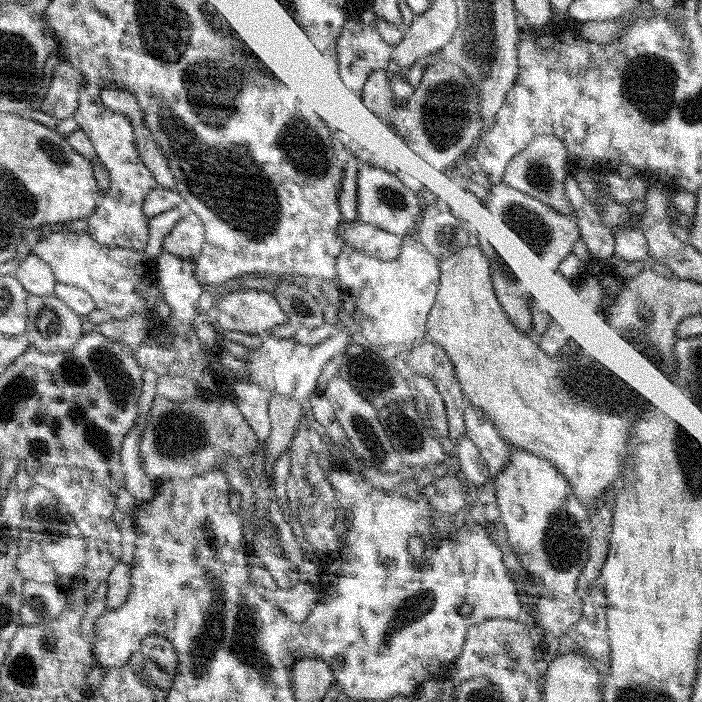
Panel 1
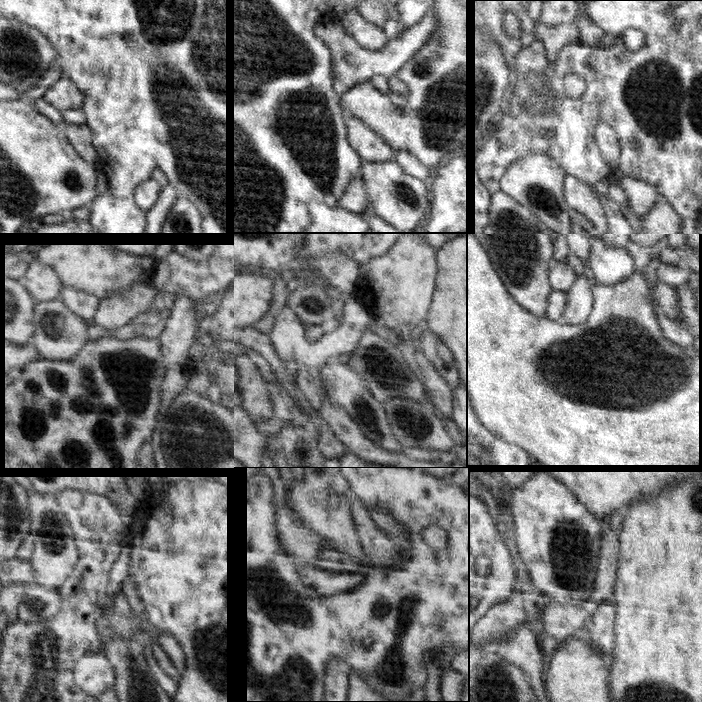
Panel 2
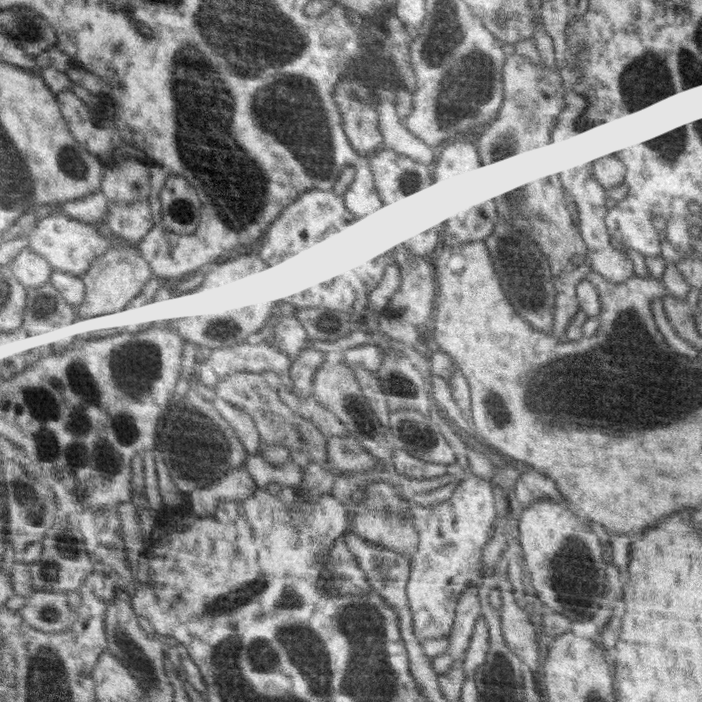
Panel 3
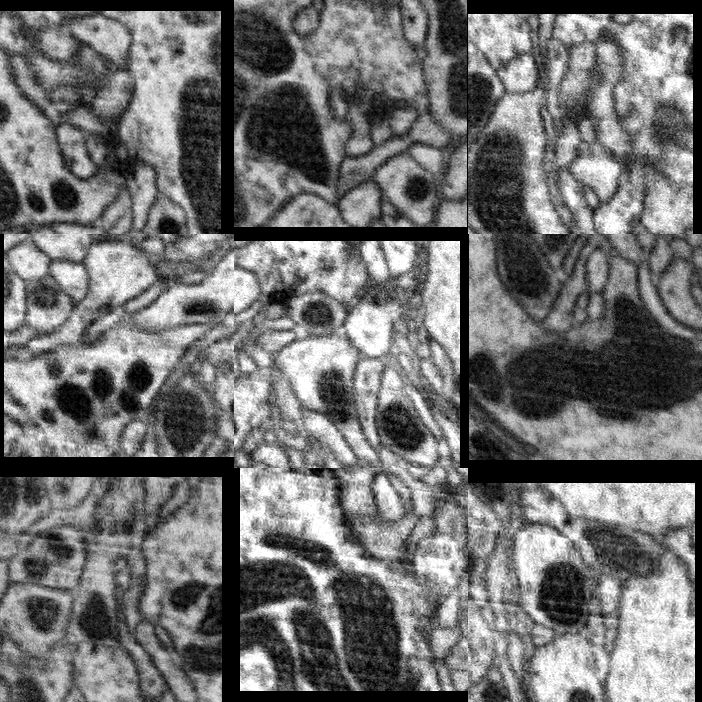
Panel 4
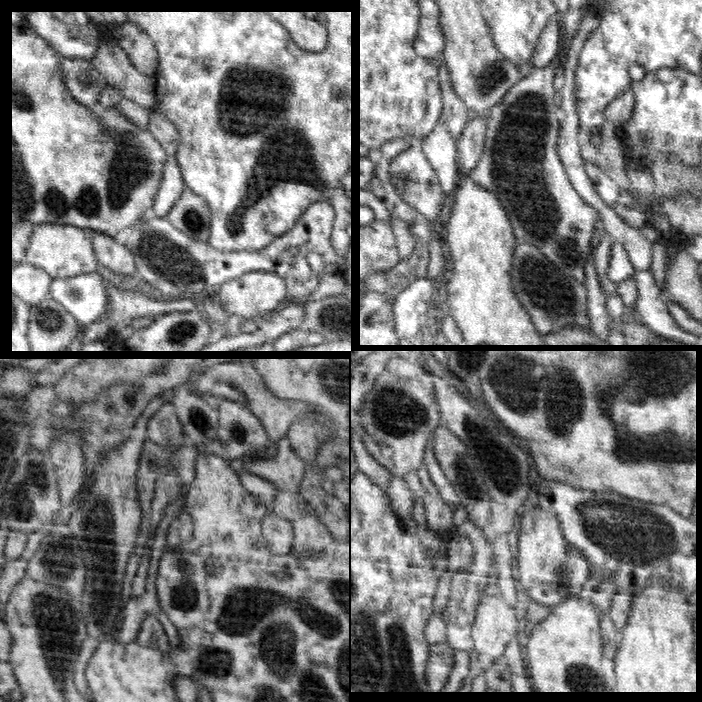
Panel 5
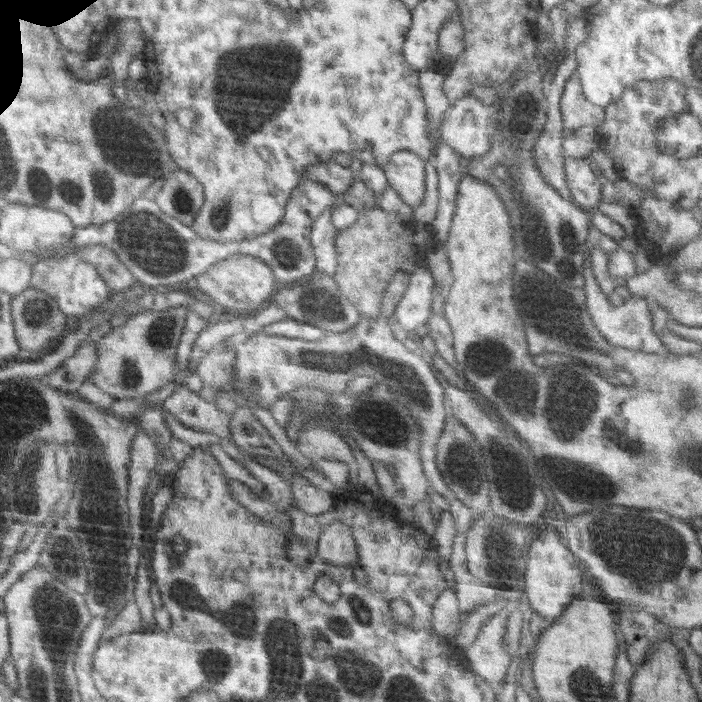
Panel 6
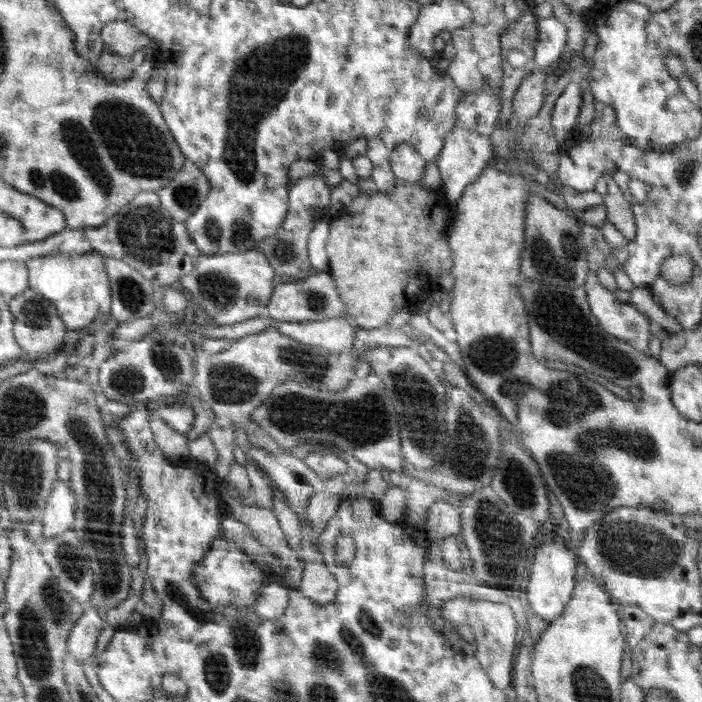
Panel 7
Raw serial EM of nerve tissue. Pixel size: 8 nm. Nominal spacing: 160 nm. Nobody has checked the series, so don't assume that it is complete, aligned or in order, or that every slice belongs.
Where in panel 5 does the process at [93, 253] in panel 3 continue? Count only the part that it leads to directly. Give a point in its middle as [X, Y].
[64, 251]

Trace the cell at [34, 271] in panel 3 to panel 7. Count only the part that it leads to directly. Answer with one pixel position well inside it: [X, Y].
[10, 279]

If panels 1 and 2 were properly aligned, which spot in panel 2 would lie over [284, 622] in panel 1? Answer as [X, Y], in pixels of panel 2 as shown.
[310, 607]

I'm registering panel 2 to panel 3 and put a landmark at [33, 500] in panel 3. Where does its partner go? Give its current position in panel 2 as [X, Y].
[22, 496]

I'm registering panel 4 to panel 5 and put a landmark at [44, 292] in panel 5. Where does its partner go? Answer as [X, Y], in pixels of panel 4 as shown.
[35, 270]

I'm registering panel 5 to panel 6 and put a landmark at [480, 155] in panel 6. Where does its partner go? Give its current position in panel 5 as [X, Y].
[489, 148]

